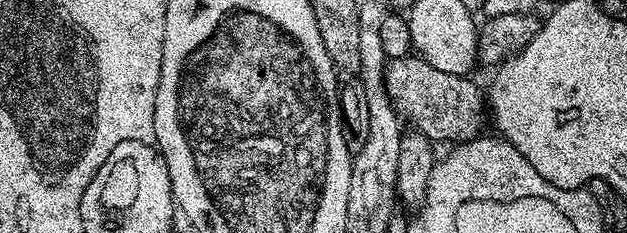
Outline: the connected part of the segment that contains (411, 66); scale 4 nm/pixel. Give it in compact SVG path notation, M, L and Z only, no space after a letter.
M408 55L390 60L385 66L385 90L393 100L393 108L402 118L410 117L413 120L412 128L429 138L434 143L440 141L453 141L464 143L472 141L487 125L487 97L484 92L477 90L477 85L468 76L447 75L447 71L435 71L431 63L416 55Z

